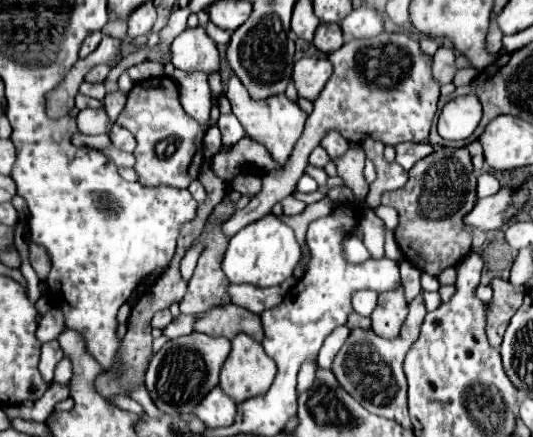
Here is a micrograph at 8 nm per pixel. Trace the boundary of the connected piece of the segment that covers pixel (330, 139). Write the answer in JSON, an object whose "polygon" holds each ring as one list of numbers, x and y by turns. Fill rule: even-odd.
{"polygon":[[329,132,329,134,323,138,321,146,327,150,327,154,331,156,331,160,337,160,341,154,345,154,345,148,349,148,349,142,347,142,345,138,341,138,341,134]]}

